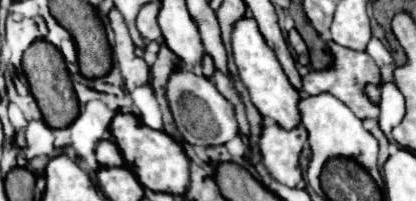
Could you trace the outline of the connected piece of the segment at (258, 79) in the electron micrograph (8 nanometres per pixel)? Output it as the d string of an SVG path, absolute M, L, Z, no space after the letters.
M241 18L233 28L233 60L239 68L239 78L249 90L249 96L261 112L261 116L277 122L285 130L297 128L301 124L301 114L297 110L301 92L291 86L275 52L265 44L265 38L261 36L257 22L253 18Z

